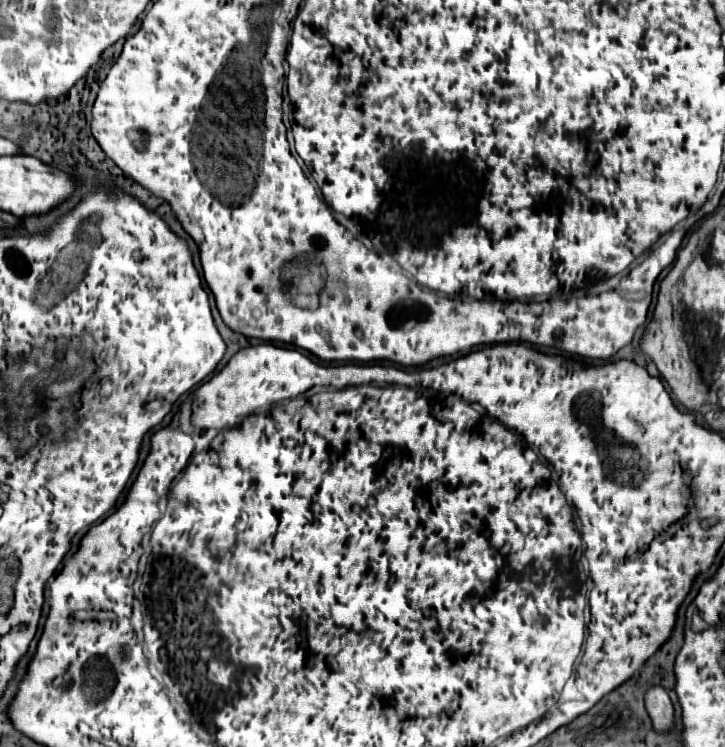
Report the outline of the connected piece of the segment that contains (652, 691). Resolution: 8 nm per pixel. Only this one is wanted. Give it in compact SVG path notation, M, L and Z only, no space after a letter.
M651 686L645 692L645 708L653 720L655 730L667 730L673 724L673 704L663 686Z

